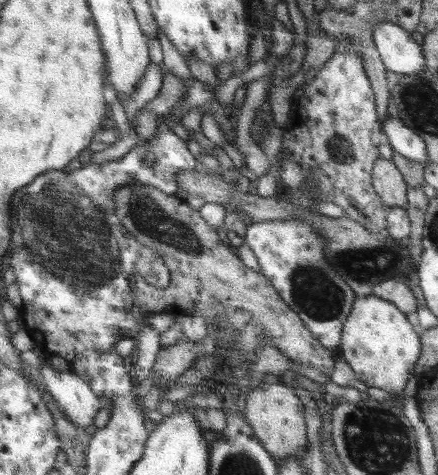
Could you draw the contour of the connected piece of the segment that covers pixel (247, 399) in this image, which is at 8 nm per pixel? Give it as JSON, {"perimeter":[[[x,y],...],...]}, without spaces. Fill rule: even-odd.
{"perimeter":[[[275,381],[272,384],[263,383],[256,387],[256,390],[242,391],[244,400],[244,416],[250,422],[254,435],[263,442],[263,445],[284,459],[286,456],[294,454],[305,445],[307,435],[305,435],[305,417],[303,417],[303,405],[291,391],[291,387],[285,386],[281,382]]]}

